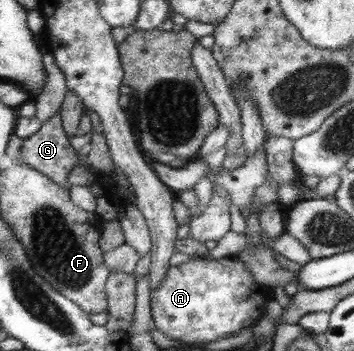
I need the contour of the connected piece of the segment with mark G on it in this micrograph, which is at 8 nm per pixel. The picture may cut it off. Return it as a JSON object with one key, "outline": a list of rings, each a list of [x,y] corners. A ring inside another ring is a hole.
{"outline":[[[58,114],[49,117],[33,135],[23,140],[18,161],[49,176],[54,183],[69,187],[67,173],[75,165],[75,151],[63,132]]]}

